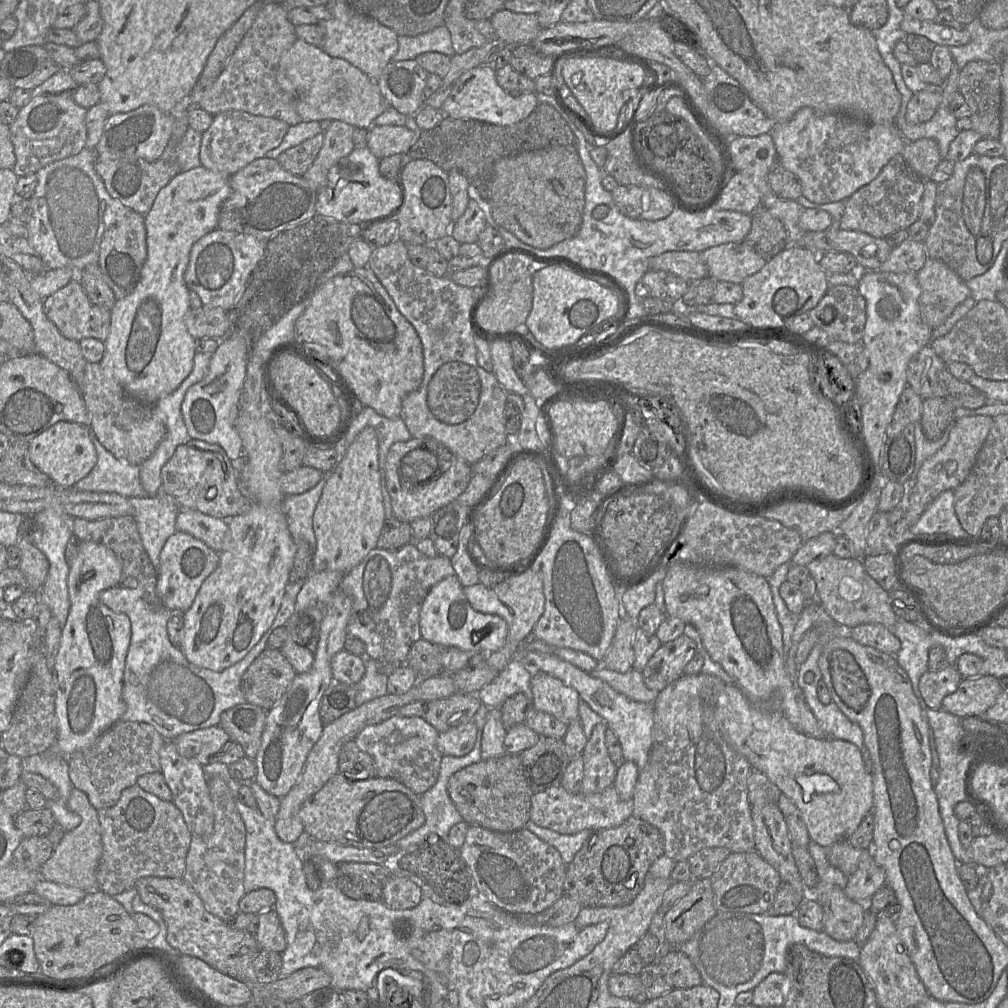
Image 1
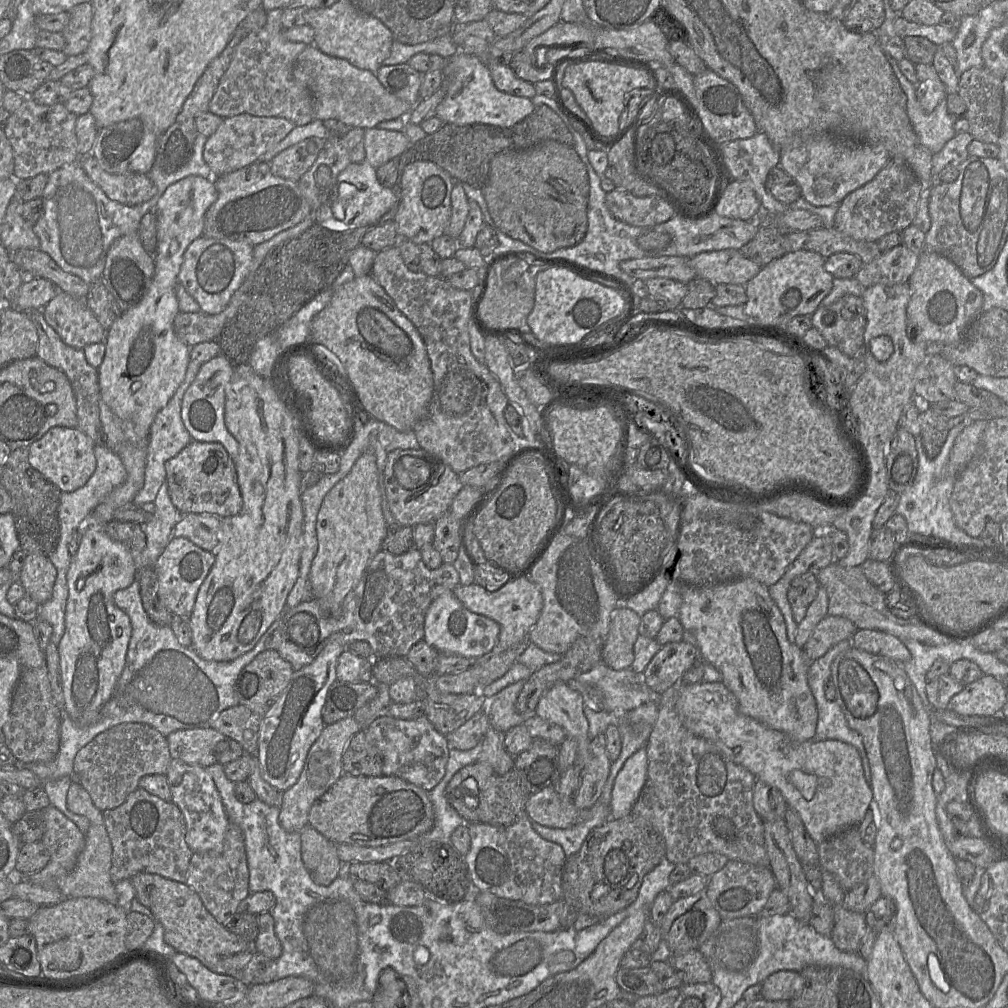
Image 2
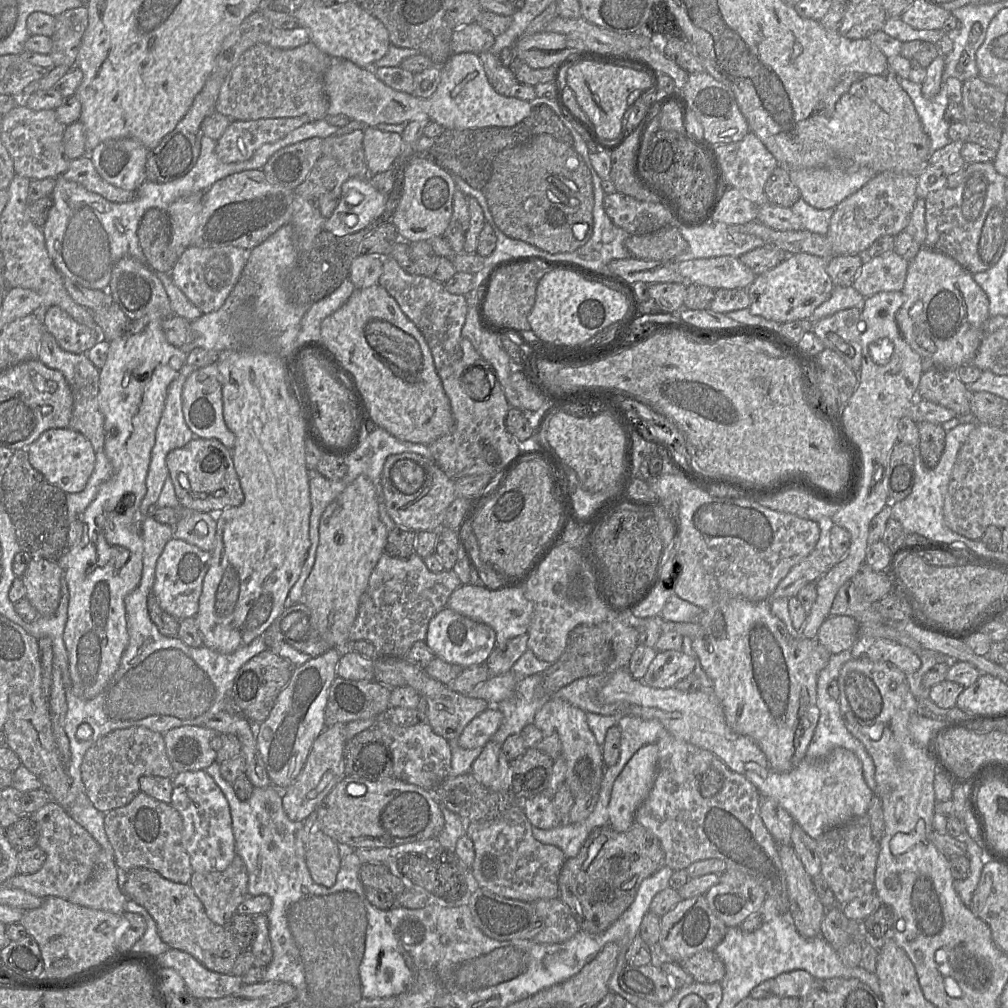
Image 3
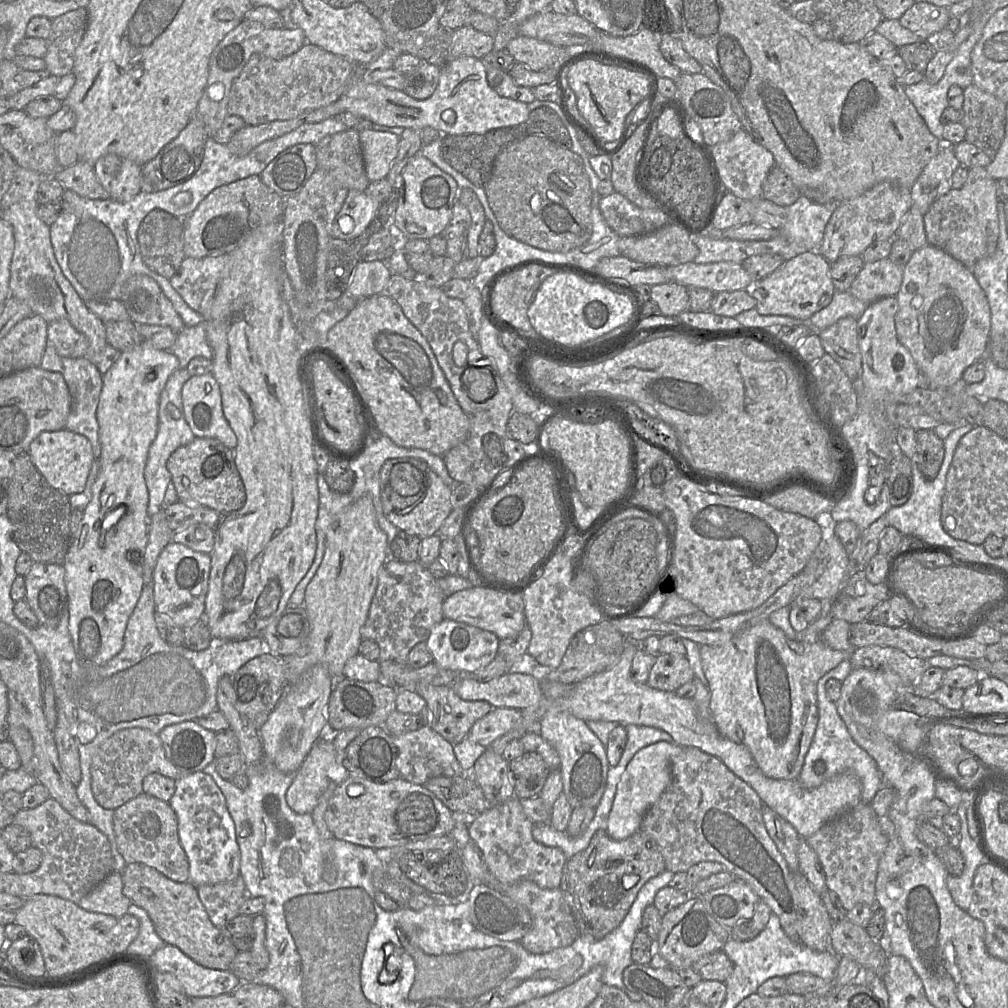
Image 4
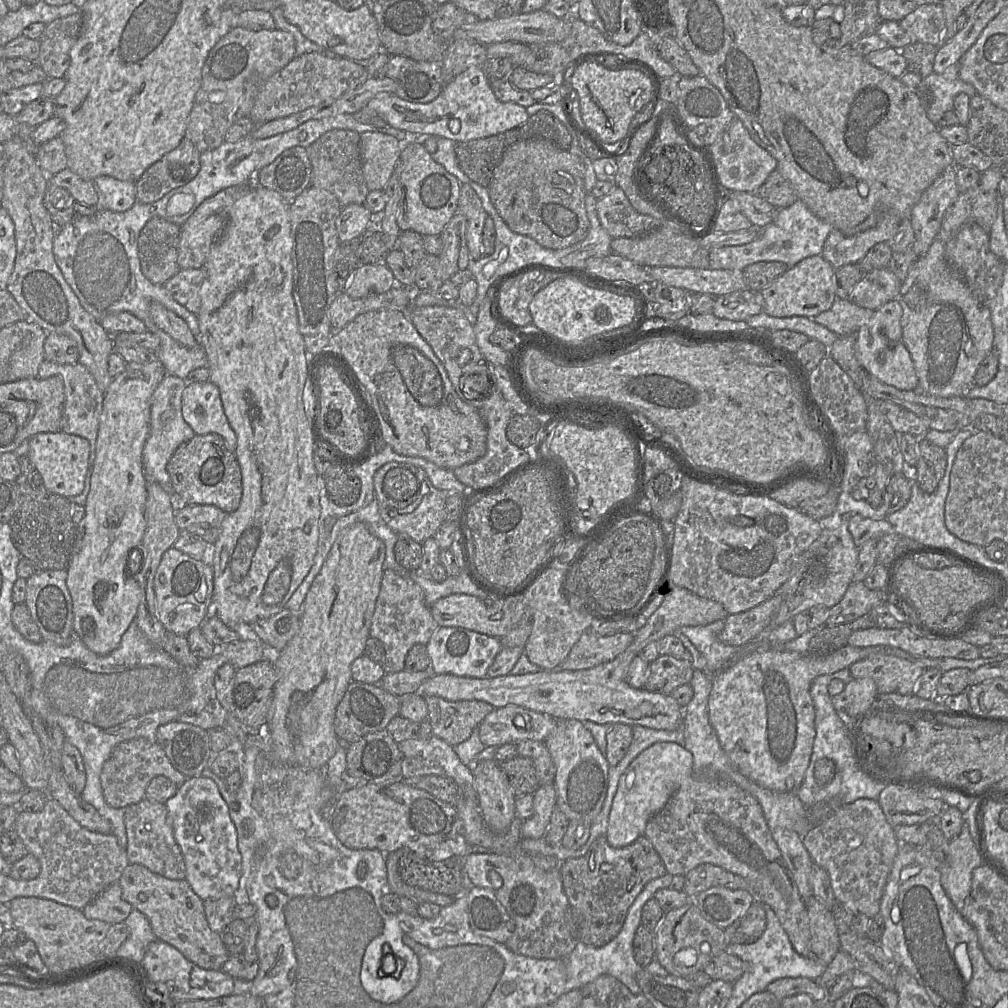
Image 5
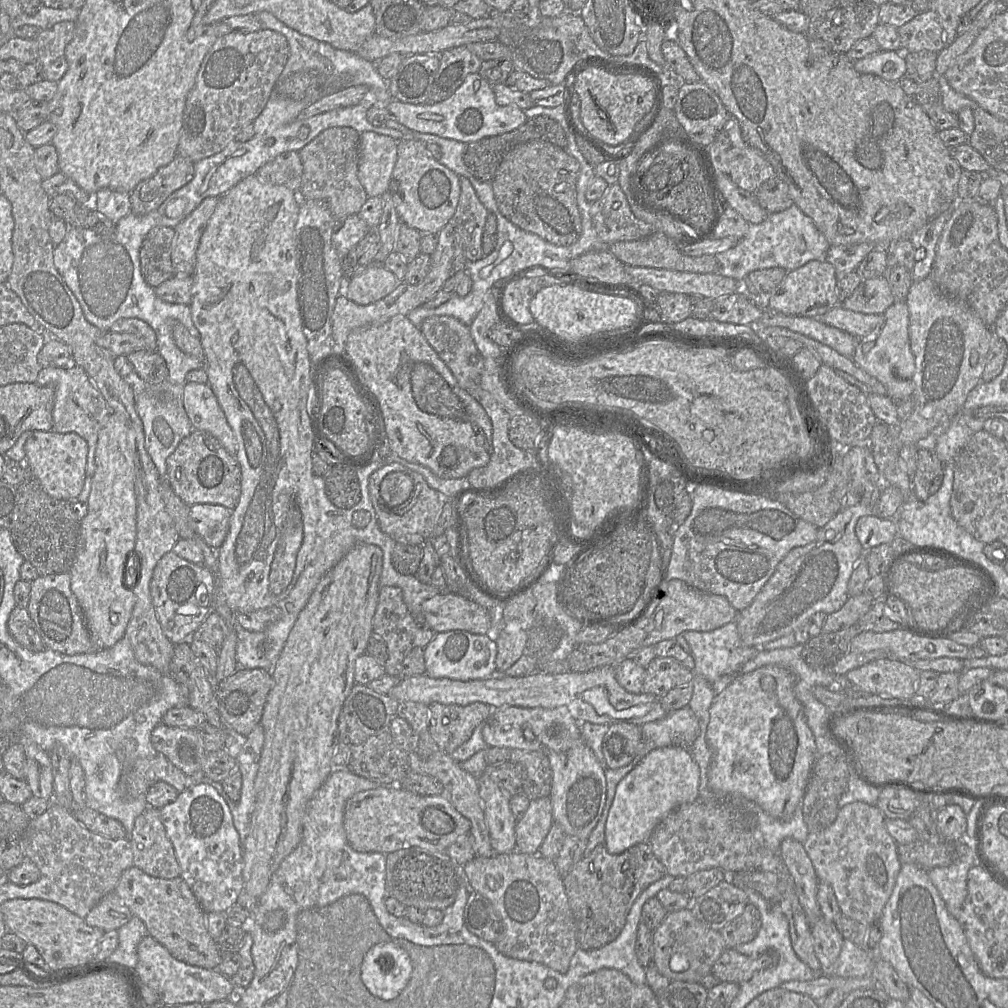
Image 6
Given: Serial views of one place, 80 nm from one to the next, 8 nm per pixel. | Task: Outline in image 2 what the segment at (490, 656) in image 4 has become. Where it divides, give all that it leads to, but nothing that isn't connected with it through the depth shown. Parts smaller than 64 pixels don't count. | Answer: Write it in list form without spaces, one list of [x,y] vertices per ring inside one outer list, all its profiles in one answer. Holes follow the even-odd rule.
[[[453,591],[445,592],[429,606],[425,615],[424,640],[439,652],[450,652],[477,659],[492,651],[498,641],[500,625],[483,615],[469,611]]]

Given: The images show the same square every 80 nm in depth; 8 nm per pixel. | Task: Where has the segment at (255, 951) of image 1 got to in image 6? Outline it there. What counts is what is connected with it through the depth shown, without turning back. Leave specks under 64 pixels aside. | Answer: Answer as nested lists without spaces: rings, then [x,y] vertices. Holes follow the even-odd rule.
[[[133,865],[123,871],[114,892],[130,909],[131,914],[144,922],[149,935],[173,957],[189,965],[217,969],[222,961],[222,952],[207,930],[206,912],[181,877],[153,877]]]

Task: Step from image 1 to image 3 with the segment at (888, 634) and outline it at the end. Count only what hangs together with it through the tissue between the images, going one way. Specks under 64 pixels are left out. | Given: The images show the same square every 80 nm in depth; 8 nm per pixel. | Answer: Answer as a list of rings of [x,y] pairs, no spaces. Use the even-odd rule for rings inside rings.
[[[859,636],[850,651],[853,659],[889,662],[906,675],[915,673],[921,667],[921,660],[914,651],[883,638]]]

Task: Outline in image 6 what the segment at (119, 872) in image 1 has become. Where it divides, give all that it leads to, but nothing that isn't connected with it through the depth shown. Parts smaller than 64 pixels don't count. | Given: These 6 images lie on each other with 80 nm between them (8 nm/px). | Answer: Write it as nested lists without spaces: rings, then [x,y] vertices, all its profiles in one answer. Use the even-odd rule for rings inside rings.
[[[148,807],[135,819],[129,841],[134,866],[153,877],[180,877],[181,869],[159,809]]]

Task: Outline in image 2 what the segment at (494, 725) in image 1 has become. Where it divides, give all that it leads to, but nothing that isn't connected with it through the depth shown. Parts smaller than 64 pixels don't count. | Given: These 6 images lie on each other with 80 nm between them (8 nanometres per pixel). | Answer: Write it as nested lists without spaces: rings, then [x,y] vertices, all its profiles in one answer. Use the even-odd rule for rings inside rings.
[[[490,727],[482,739],[482,750],[477,763],[489,764],[496,774],[504,775],[514,769],[514,759],[504,749],[505,733]]]

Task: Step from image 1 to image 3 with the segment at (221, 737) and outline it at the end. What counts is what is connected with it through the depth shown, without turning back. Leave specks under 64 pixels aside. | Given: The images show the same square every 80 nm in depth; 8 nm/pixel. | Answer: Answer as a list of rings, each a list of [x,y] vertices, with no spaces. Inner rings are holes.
[[[180,726],[163,734],[167,756],[175,773],[205,770],[216,761],[217,751],[212,748],[212,740],[219,737],[217,731],[203,726]]]

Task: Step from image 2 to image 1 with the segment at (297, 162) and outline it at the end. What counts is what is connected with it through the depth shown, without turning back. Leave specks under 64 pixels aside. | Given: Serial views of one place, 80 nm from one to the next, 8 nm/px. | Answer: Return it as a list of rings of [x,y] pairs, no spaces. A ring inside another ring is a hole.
[[[319,133],[299,145],[282,152],[276,159],[280,166],[289,173],[302,176],[318,155],[324,142],[324,134]]]

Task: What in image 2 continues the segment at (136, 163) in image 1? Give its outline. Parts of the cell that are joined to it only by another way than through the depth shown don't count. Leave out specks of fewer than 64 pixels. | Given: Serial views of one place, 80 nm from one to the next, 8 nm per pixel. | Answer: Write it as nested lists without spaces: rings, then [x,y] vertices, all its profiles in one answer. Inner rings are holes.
[[[92,154],[80,155],[79,164],[89,179],[111,200],[136,206],[150,200],[157,188],[147,174],[111,174],[105,171]]]

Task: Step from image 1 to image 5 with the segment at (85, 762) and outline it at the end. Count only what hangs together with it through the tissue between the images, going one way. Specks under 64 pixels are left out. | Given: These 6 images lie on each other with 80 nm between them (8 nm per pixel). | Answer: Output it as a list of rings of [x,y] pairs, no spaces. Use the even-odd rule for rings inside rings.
[[[134,738],[118,744],[104,763],[100,781],[103,796],[107,804],[113,808],[124,808],[143,800],[149,782],[157,776],[164,776],[178,787],[187,779],[171,764],[164,750],[157,742],[145,738]]]

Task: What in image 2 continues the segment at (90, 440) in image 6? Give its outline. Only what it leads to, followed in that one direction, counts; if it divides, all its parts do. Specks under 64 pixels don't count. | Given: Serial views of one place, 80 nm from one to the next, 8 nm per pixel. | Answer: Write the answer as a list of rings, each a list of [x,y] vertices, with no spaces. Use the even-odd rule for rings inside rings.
[[[31,309],[23,312],[27,313],[37,329],[38,347],[36,356],[49,366],[62,371],[70,381],[76,399],[77,428],[84,432],[94,444],[103,444],[99,409],[101,396],[97,369],[88,364],[82,349],[68,346],[61,340],[56,331],[46,322],[41,309]]]

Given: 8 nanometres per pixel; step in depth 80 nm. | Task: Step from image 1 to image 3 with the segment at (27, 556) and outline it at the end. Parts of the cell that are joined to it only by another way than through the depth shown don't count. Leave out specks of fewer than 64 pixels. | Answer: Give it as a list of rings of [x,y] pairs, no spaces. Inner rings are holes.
[[[32,559],[22,575],[25,597],[39,616],[51,617],[55,614],[61,597],[62,575],[63,569],[57,562],[45,559]]]

